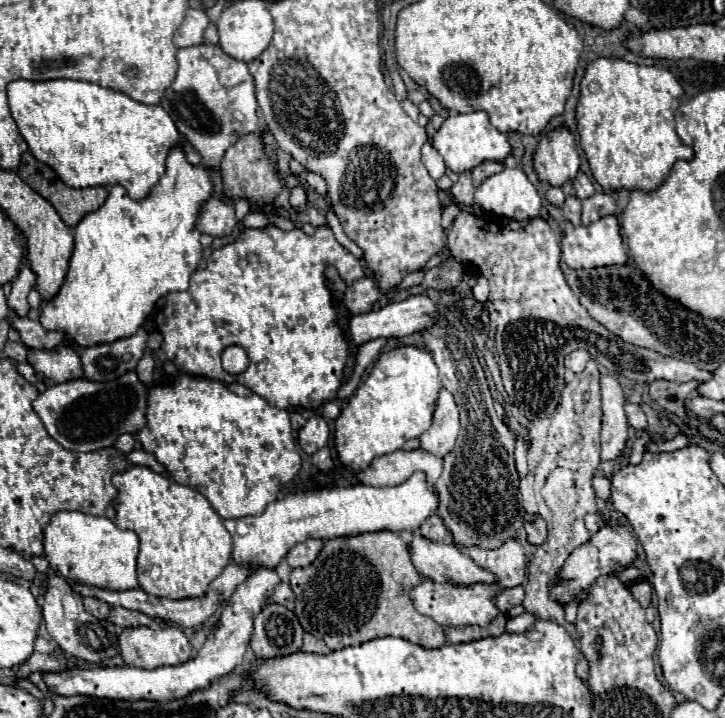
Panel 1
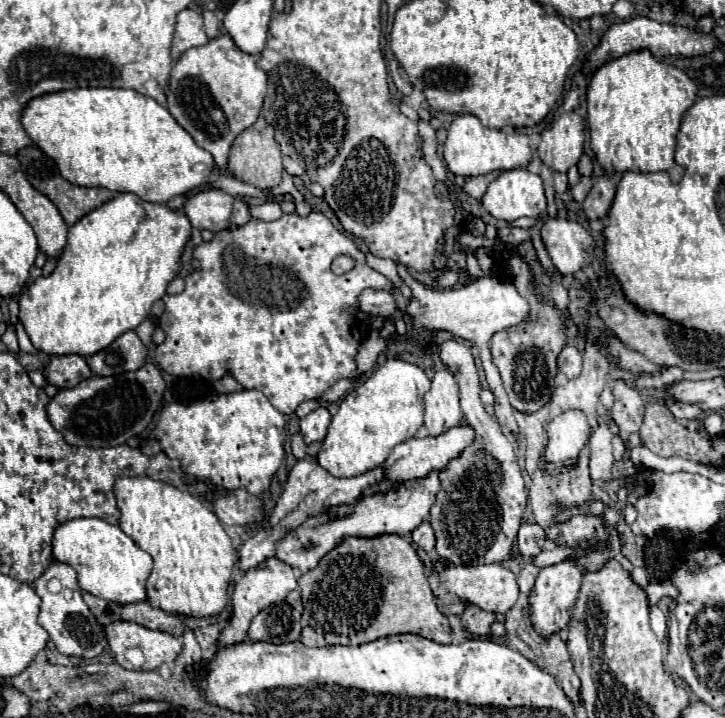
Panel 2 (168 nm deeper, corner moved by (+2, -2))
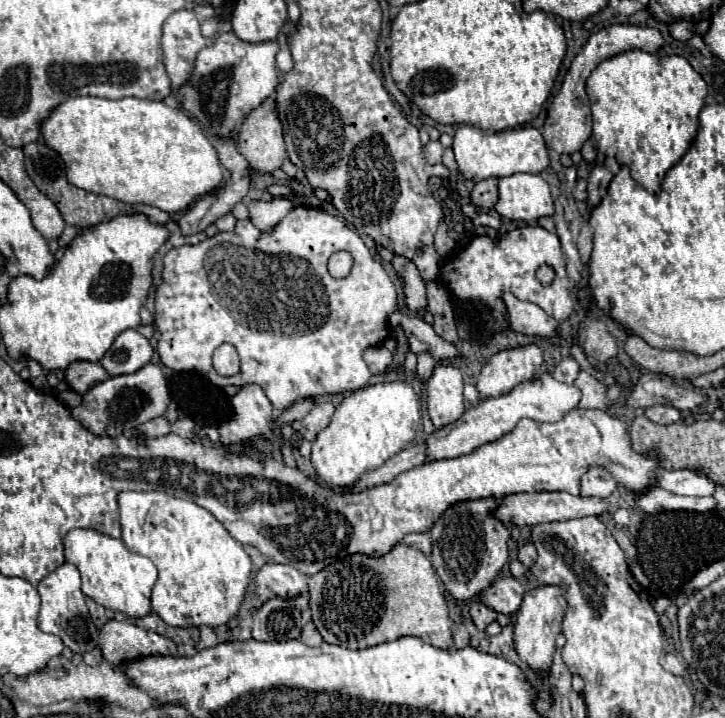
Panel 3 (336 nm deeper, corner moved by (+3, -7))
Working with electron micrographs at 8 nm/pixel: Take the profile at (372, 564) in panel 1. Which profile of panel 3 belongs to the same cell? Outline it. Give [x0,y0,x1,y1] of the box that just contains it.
[309,543,453,649]

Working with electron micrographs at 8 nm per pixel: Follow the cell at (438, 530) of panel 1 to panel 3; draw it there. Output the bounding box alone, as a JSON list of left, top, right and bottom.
[403,533,431,557]

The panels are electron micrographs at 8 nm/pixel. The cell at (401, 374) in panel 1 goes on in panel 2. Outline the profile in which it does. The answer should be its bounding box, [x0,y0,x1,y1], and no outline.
[318,358,430,478]

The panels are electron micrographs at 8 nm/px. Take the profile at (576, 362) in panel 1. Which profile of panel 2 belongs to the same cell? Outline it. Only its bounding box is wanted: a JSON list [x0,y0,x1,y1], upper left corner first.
[558,346,582,378]

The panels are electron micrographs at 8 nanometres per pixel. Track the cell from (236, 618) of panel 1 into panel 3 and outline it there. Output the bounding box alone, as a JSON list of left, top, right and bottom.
[257,563,307,603]

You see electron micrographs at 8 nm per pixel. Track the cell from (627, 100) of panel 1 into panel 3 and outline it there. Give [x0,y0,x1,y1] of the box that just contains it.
[587,49,707,195]

